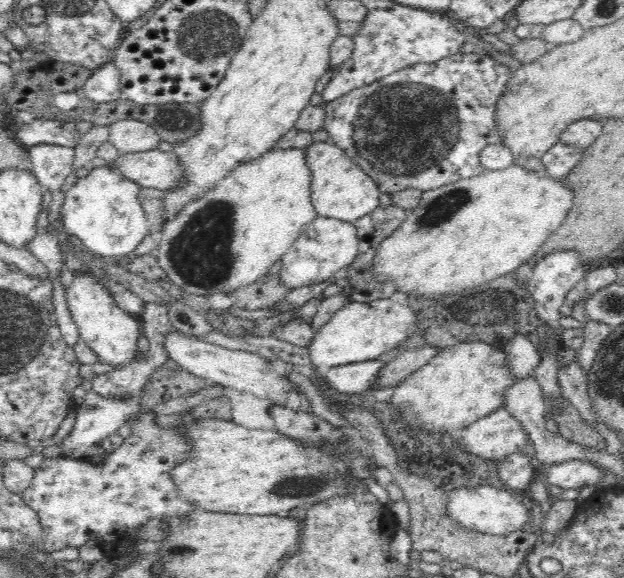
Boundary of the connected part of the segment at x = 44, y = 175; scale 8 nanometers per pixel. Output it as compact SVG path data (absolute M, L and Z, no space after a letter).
M46 143L28 147L28 161L32 172L43 189L48 189L52 195L48 215L50 224L47 228L59 225L60 211L65 198L62 187L66 177L73 173L74 159L75 148Z

